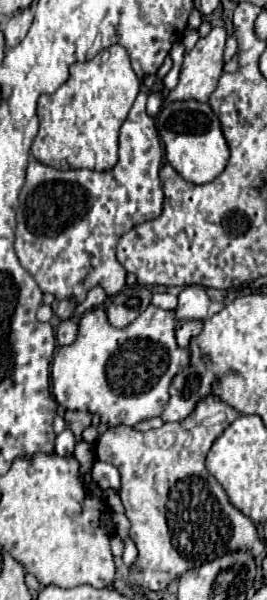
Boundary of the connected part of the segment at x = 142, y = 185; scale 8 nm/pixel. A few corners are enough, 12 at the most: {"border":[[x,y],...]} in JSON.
{"border":[[138,93],[104,171],[30,161],[16,255],[44,293],[124,287],[120,235],[162,213]]}

